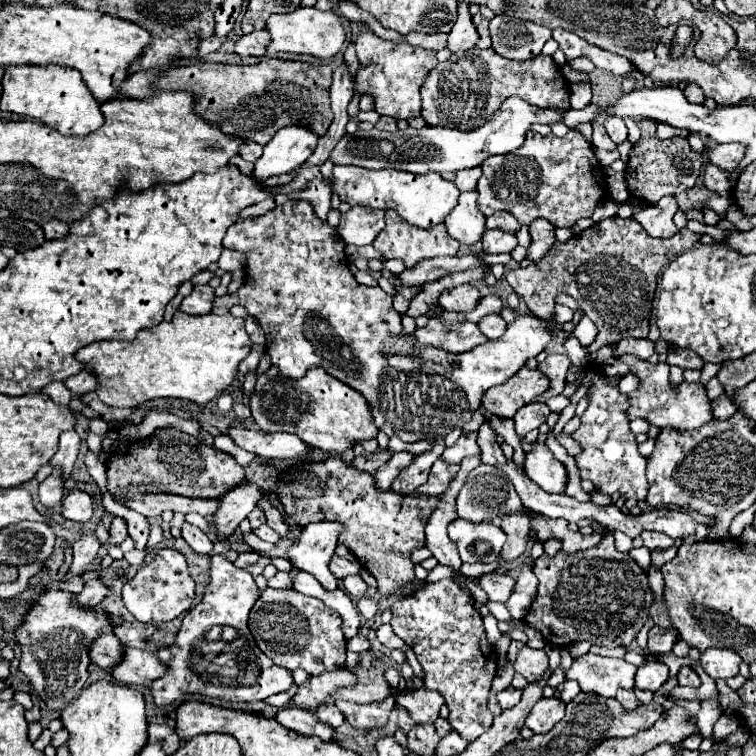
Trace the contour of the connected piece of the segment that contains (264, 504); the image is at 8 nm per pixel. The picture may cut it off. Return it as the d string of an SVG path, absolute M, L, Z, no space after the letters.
M262 498L262 502L258 504L260 508L264 508L264 512L266 512L266 522L268 522L268 526L270 528L274 528L278 534L280 534L280 538L286 538L290 532L292 532L292 528L290 528L290 524L284 520L284 516L268 502L268 498Z

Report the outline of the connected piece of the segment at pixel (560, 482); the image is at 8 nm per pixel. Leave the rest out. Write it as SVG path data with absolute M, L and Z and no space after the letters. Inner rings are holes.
M536 442L534 450L526 454L526 476L536 482L544 492L564 494L566 492L566 468L554 454L548 450L544 442Z

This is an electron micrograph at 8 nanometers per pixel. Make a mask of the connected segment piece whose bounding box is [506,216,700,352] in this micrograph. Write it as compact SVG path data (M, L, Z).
M614 216L574 234L566 244L556 242L536 264L510 270L506 280L530 312L546 320L554 318L556 296L572 296L598 328L598 336L590 344L590 350L596 352L622 338L648 338L658 276L670 258L694 248L698 238L688 230L666 240L652 238L634 218Z

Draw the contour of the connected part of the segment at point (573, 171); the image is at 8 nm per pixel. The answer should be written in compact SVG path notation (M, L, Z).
M530 130L518 150L506 156L486 158L482 170L482 178L478 180L478 208L486 216L498 210L510 210L524 226L530 226L536 218L546 218L554 226L570 228L580 218L592 216L606 192L602 164L594 158L592 146L576 130L570 130L564 138L554 134L542 136Z

